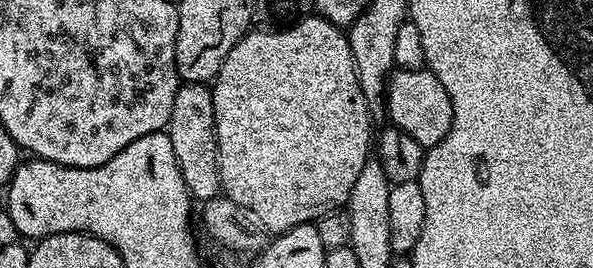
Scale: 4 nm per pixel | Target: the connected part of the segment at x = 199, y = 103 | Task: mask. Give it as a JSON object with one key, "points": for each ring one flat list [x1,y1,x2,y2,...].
{"points":[[182,83,172,103,172,115,168,132,172,139,172,151,176,151,178,166,195,202,201,203,222,193,222,180,218,166,218,132,214,114,214,94,206,83]]}

